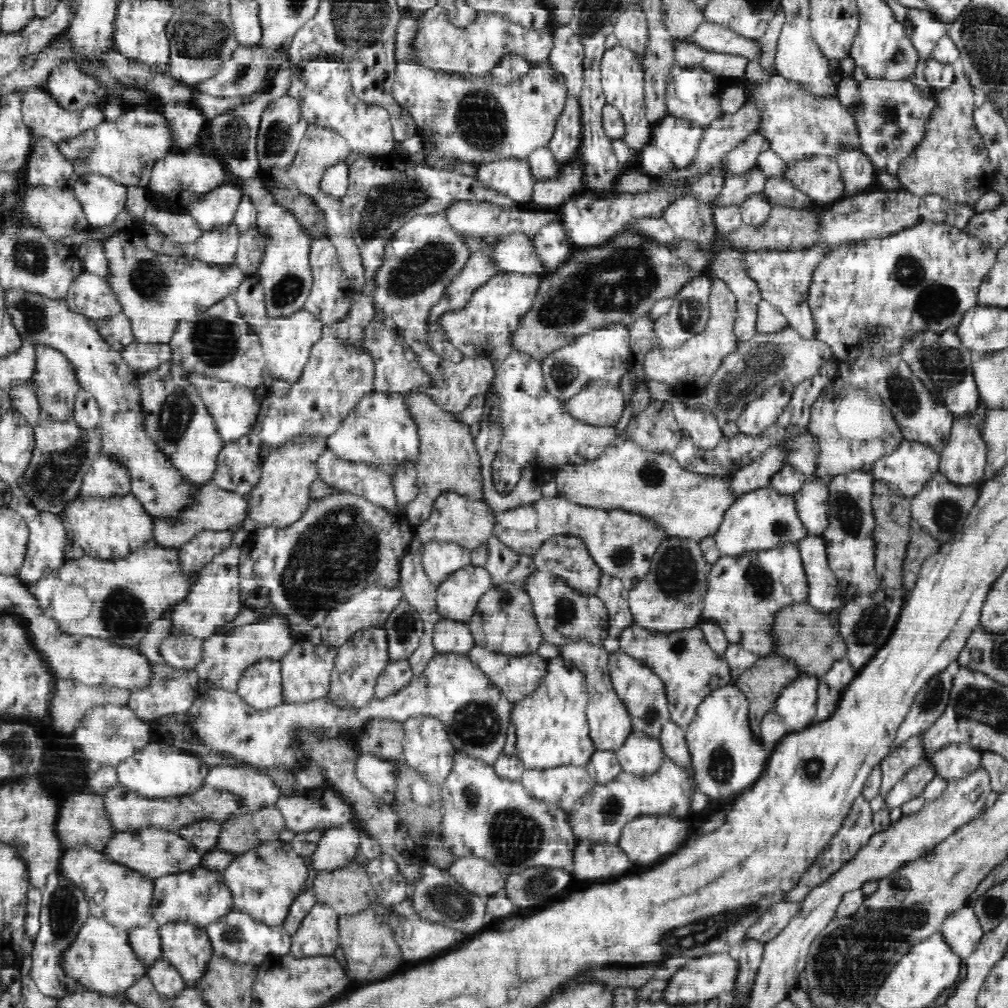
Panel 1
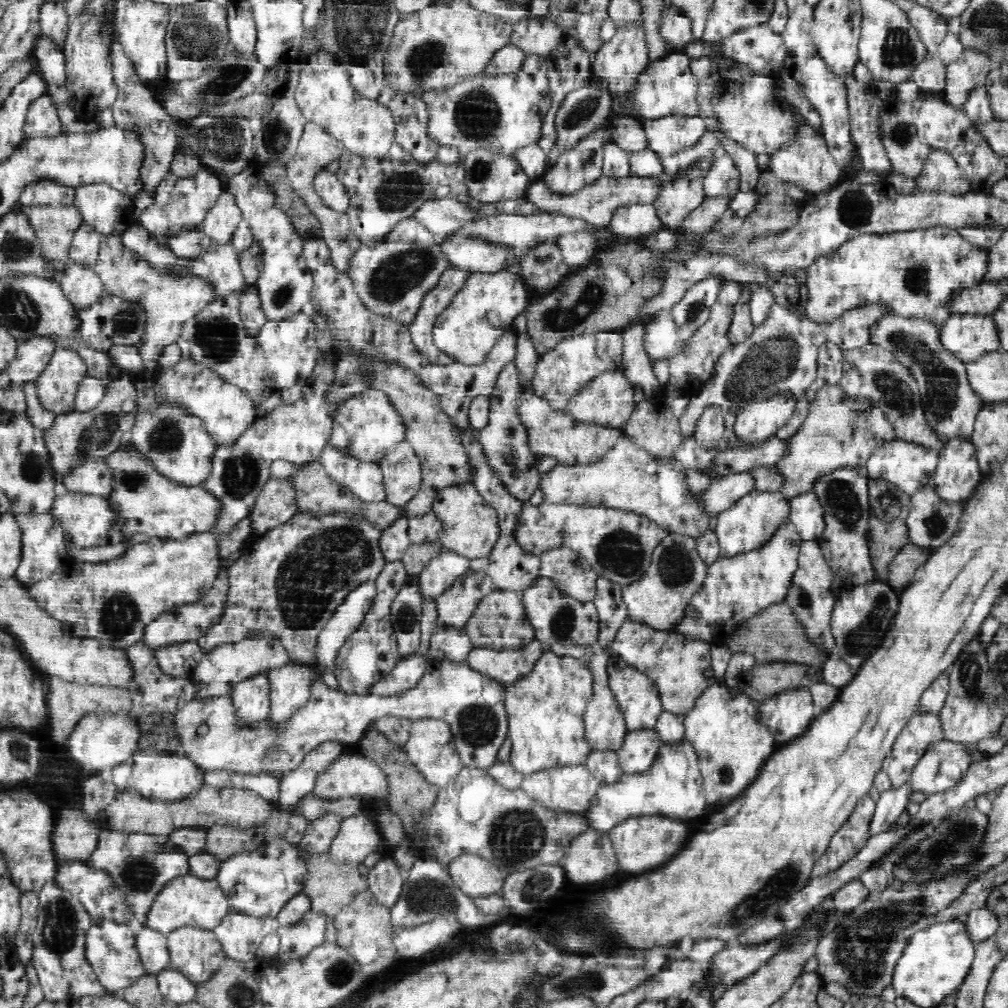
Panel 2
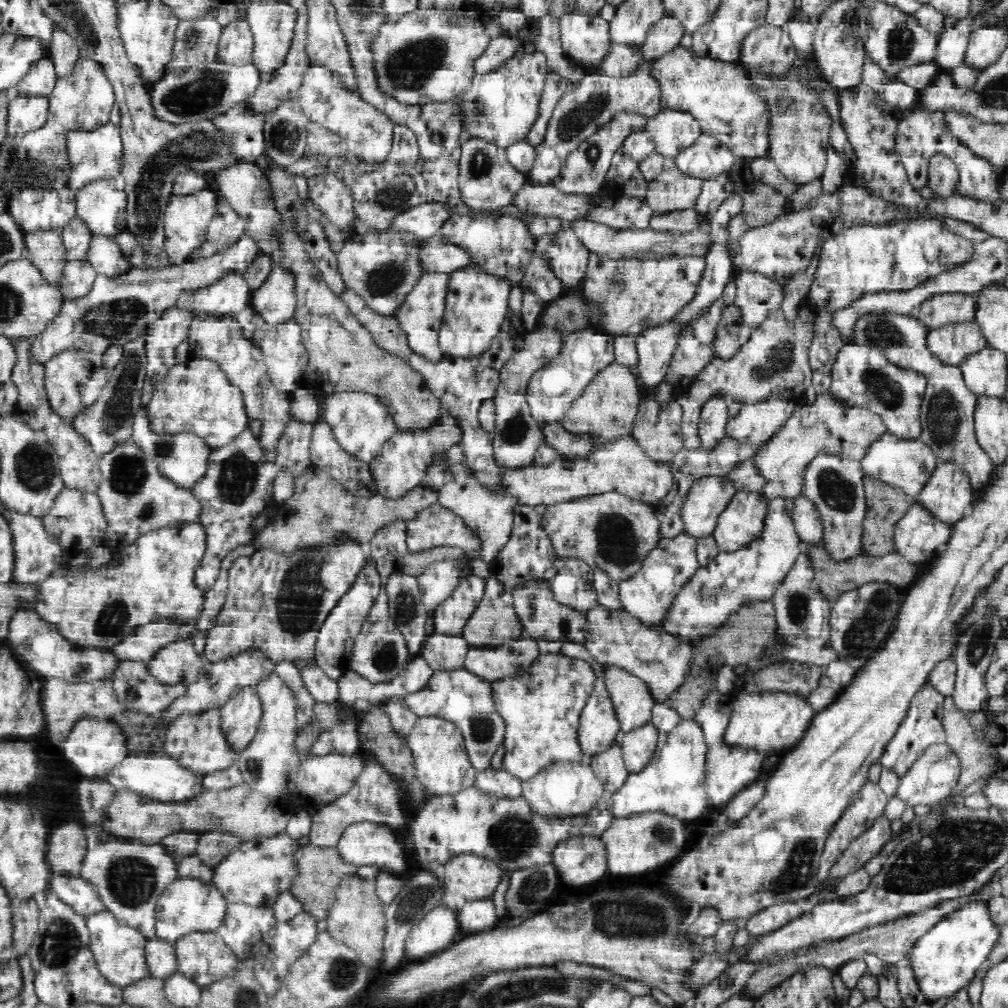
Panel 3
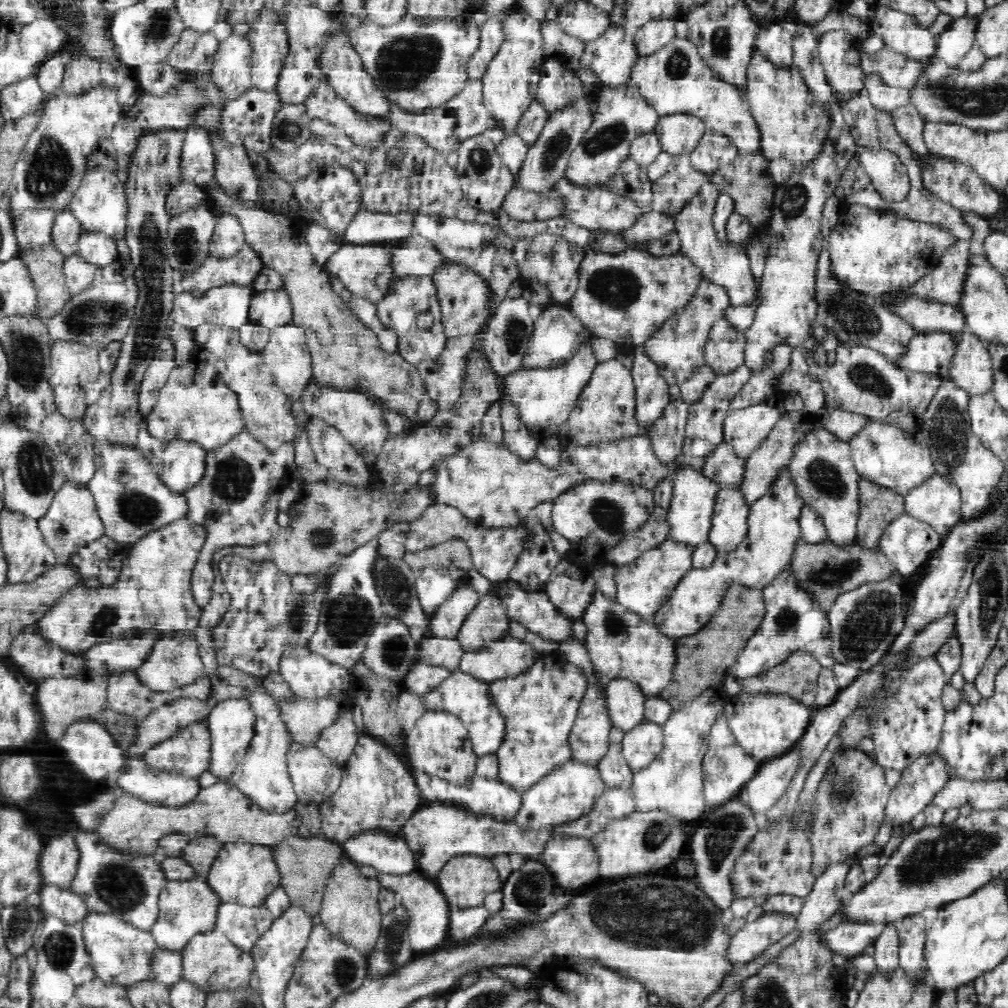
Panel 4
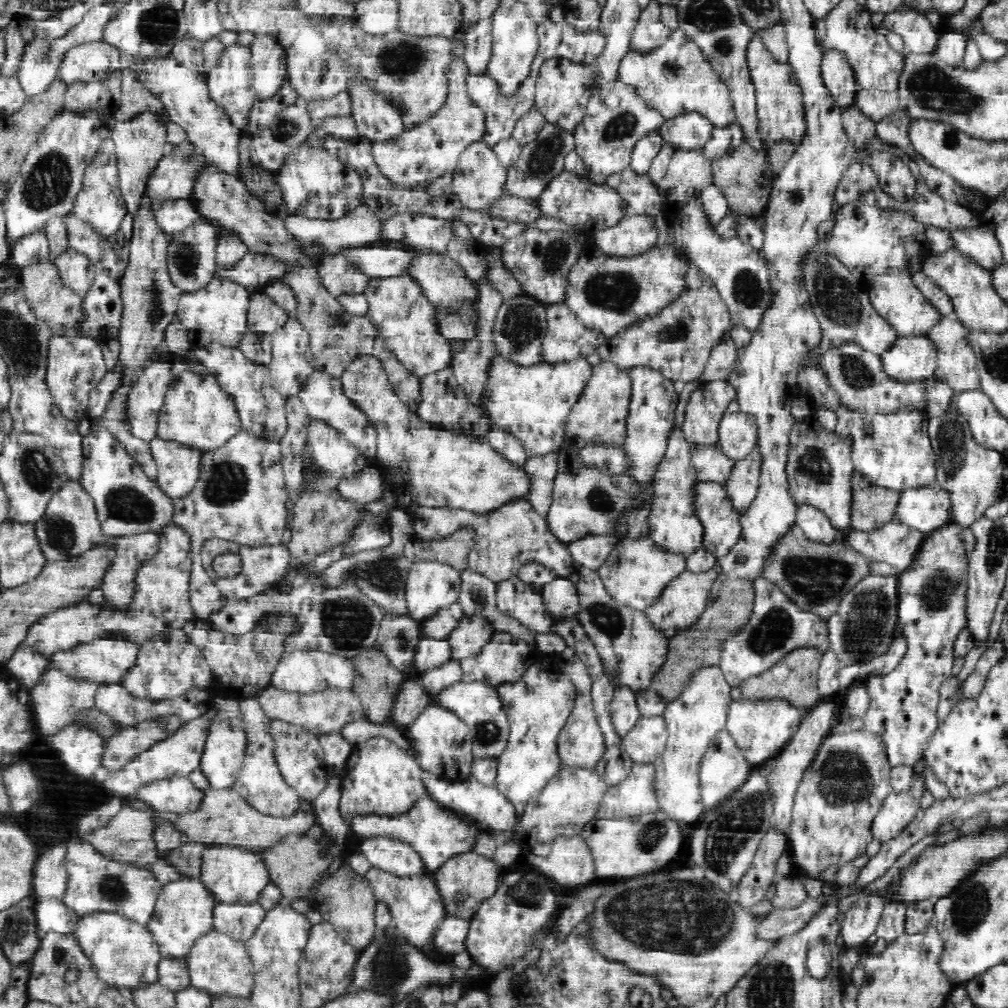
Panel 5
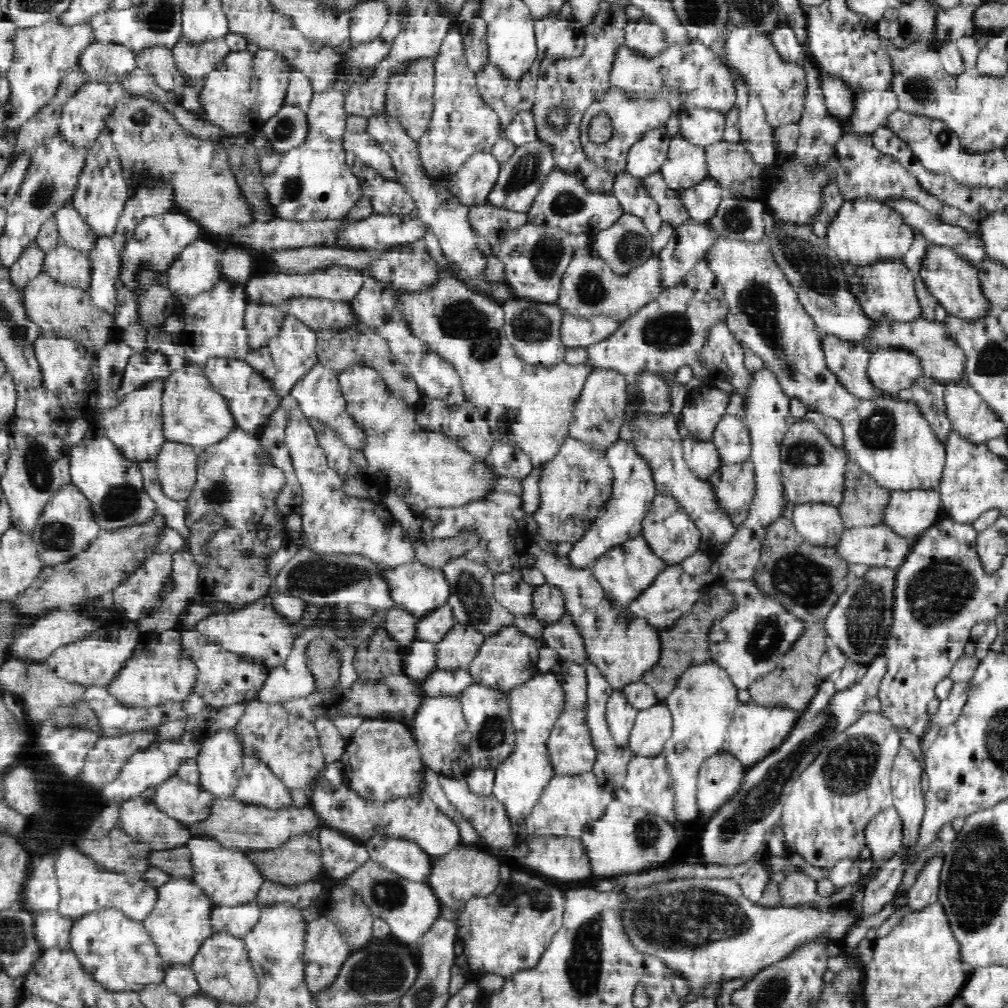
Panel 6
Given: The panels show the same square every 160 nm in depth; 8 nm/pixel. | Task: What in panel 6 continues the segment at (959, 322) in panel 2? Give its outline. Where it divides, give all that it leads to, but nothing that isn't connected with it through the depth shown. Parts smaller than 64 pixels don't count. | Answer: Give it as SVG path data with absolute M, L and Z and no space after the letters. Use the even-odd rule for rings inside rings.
M887 349L869 356L866 377L872 388L887 396L909 388L921 375L920 363L910 353Z

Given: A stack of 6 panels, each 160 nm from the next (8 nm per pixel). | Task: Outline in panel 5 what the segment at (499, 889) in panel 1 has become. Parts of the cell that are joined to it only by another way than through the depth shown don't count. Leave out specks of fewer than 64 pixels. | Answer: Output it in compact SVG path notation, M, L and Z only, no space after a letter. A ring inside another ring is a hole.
M472 851L466 854L456 854L430 875L442 897L445 914L469 921L478 910L480 903L496 892L503 872L494 860Z

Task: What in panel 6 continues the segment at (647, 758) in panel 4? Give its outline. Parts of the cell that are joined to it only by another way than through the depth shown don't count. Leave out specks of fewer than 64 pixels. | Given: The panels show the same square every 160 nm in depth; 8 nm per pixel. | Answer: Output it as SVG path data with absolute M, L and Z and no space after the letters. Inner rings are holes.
M666 700L643 708L637 712L628 748L634 755L652 757L660 754L671 737L672 728L672 711L668 709Z

